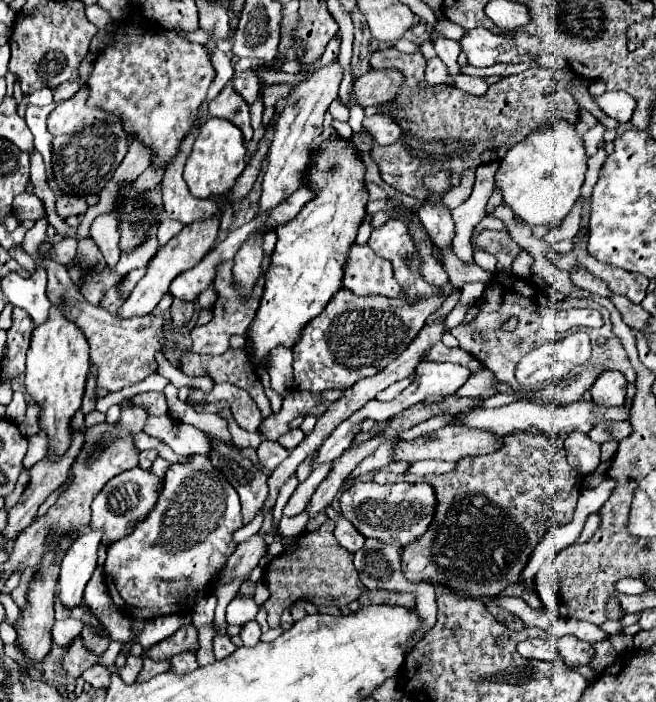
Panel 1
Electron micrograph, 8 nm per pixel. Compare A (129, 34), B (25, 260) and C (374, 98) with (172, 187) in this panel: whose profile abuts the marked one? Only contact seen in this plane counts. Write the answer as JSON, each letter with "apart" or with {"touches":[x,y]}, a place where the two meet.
{"A":{"touches":[188,134]},"B":"apart","C":"apart"}

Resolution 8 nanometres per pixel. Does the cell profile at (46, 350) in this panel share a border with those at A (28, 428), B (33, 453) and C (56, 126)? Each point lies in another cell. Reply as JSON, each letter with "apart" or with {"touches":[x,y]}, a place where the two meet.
{"A":{"touches":[39,415]},"B":{"touches":[47,442]},"C":"apart"}

